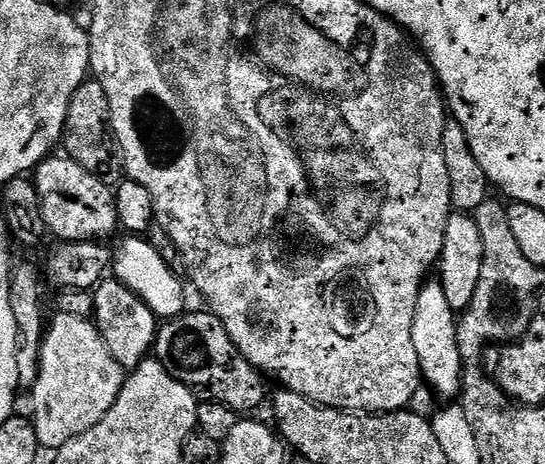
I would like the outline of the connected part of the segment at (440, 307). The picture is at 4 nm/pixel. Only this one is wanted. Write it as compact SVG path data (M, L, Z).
M431 279L424 284L417 295L417 311L413 315L413 348L417 351L419 371L424 382L431 384L431 389L443 399L455 399L460 396L463 387L463 356L459 350L459 326L456 310L449 307L449 299L445 299L445 291L438 280Z

